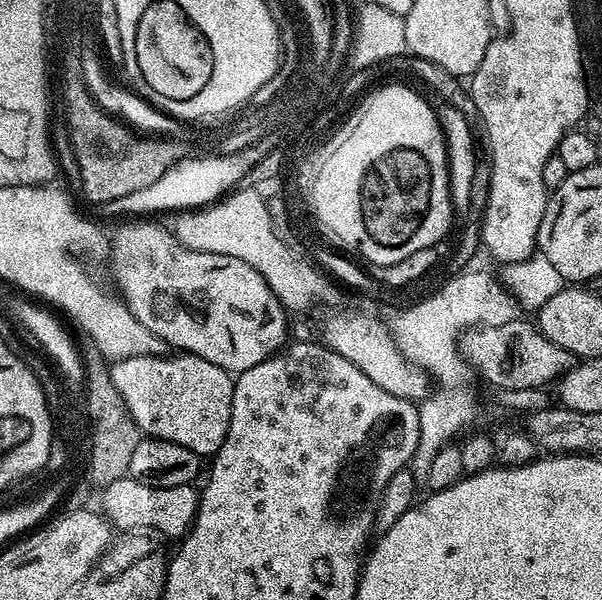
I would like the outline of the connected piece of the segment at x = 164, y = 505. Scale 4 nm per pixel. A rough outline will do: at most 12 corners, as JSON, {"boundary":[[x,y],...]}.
{"boundary":[[126,475],[100,508],[121,531],[180,539],[197,518],[193,485],[157,489]]}

